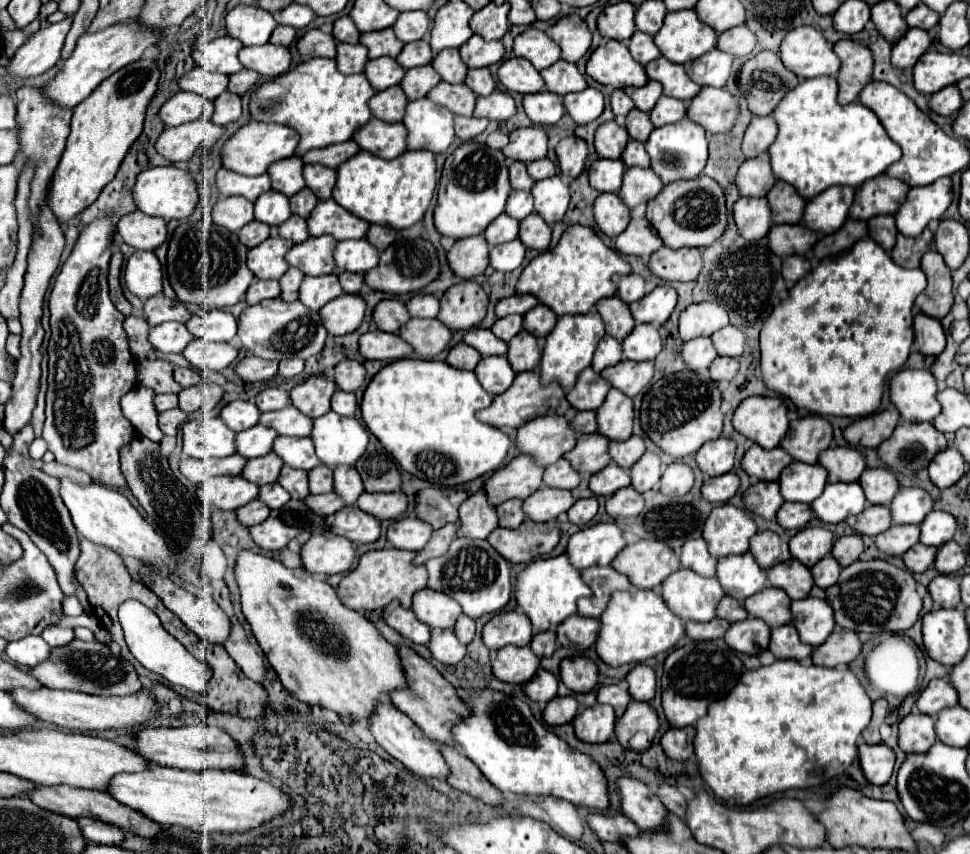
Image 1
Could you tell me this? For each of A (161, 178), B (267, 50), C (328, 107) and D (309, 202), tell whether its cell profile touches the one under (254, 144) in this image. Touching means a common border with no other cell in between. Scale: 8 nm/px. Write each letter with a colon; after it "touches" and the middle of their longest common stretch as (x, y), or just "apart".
A: apart
B: apart
C: touches (284, 125)
D: apart

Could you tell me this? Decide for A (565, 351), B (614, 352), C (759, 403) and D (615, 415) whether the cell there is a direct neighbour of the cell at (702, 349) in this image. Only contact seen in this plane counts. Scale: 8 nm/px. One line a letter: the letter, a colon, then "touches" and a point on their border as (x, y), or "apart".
A: apart
B: apart
C: apart
D: apart

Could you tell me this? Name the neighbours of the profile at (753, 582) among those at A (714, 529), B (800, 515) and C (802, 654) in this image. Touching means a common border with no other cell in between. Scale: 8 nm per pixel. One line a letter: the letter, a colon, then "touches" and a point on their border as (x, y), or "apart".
A: touches (733, 554)
B: apart
C: apart

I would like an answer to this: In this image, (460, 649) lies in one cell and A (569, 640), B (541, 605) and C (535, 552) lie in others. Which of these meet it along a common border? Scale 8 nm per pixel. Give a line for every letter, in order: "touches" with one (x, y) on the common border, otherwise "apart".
A: apart
B: apart
C: apart

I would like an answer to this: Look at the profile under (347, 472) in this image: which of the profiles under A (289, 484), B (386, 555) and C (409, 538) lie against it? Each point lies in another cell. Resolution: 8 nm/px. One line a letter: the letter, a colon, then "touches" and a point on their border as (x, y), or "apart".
A: apart
B: apart
C: apart

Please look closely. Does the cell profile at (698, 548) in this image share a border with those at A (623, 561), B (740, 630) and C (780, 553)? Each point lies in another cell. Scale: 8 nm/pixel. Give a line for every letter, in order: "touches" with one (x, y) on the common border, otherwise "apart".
A: touches (679, 559)
B: apart
C: apart

